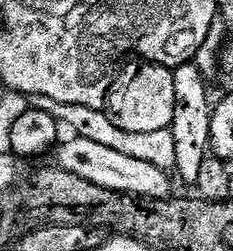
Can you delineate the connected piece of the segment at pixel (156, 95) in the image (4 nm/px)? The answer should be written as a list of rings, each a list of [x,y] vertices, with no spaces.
[[[128,61],[119,71],[108,90],[106,112],[109,120],[127,133],[157,133],[171,128],[175,105],[173,68],[147,61]]]

